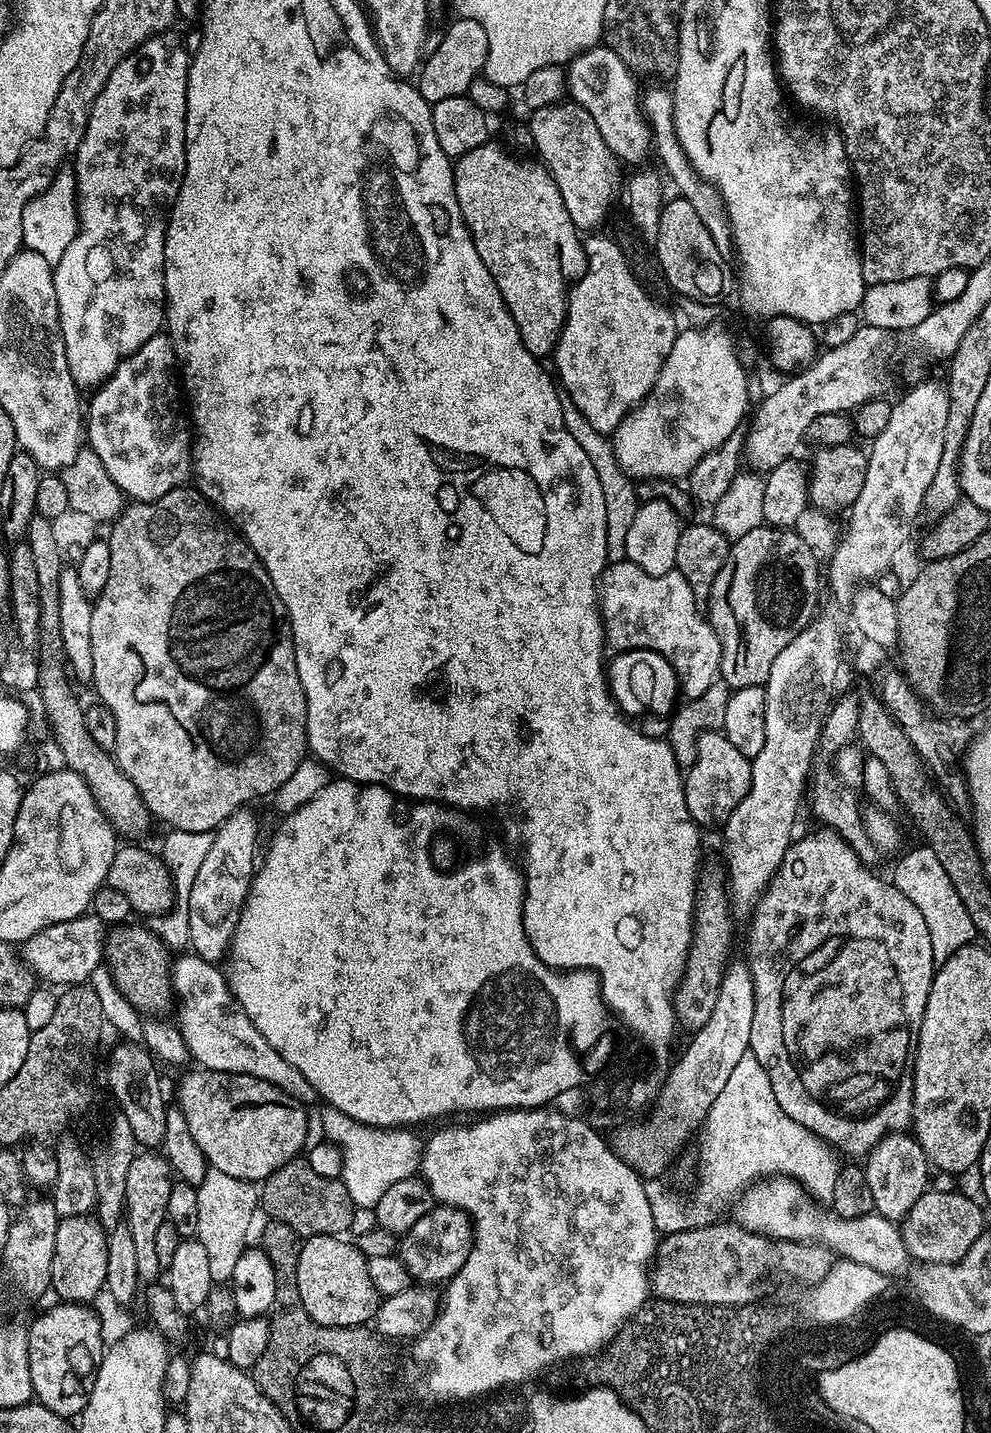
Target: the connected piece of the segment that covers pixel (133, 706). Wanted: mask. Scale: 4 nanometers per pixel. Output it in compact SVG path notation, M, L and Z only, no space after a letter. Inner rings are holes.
M192 486L175 488L170 490L170 494L162 494L162 498L157 500L142 500L132 502L125 507L124 511L111 521L110 529L112 533L106 536L110 548L110 576L100 592L95 597L92 613L90 614L90 651L94 658L94 674L92 675L91 687L96 687L99 703L103 704L110 710L110 714L114 716L114 723L117 727L117 744L114 749L114 759L117 766L121 768L124 774L134 782L137 787L137 793L141 798L141 802L145 804L151 815L161 820L162 823L168 824L169 829L178 831L212 831L215 832L222 822L226 822L226 818L230 818L230 814L241 811L251 800L256 800L259 796L268 796L271 792L276 792L296 771L300 768L304 756L308 752L308 711L306 710L306 694L302 690L302 682L298 678L298 666L296 665L296 655L294 654L294 642L292 641L292 628L288 625L284 615L284 603L282 598L278 598L278 594L274 590L274 582L270 582L270 574L266 574L266 570L262 566L262 562L254 554L254 550L248 545L247 540L240 535L239 531L217 509L207 498L205 498L199 490Z

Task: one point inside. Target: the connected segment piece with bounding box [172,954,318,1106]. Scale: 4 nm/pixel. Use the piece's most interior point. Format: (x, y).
(213, 1024)

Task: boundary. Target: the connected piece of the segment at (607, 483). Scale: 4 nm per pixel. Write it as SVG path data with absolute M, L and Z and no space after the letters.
M571 402L565 403L564 421L566 430L574 434L578 446L586 450L586 458L590 458L594 471L598 473L598 482L602 482L602 494L606 501L606 554L608 563L616 564L626 557L626 533L634 523L634 514L638 507L637 485L633 477L627 476L622 466L618 466L618 458L612 449L611 439L605 433L594 430L594 426L590 426L590 422Z

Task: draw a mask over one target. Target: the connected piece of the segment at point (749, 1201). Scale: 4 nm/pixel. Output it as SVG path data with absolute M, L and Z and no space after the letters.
M775 1175L750 1184L735 1201L732 1218L744 1229L761 1232L775 1241L820 1244L837 1257L867 1265L889 1278L904 1275L912 1266L905 1240L895 1221L875 1212L860 1218L842 1218L816 1203L798 1181L787 1176Z

